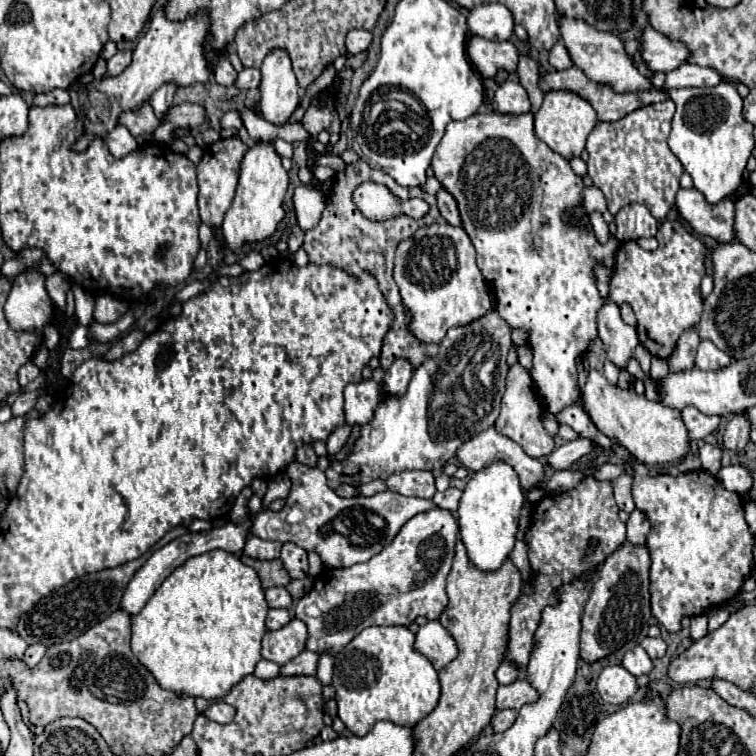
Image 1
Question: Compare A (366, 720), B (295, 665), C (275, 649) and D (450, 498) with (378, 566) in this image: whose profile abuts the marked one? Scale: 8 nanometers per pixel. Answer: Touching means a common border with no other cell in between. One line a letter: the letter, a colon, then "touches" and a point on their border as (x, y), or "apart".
A: touches (369, 627)
B: touches (313, 651)
C: touches (306, 629)
D: touches (445, 509)

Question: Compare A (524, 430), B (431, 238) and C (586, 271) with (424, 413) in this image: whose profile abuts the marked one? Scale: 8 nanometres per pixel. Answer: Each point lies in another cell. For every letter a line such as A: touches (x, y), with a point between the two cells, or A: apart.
A: touches (502, 397)
B: touches (464, 325)
C: touches (503, 317)

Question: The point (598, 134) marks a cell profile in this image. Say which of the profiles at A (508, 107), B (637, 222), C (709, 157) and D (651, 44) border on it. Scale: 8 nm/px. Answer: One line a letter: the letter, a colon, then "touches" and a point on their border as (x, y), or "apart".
A: apart
B: touches (639, 203)
C: touches (669, 133)
D: apart

